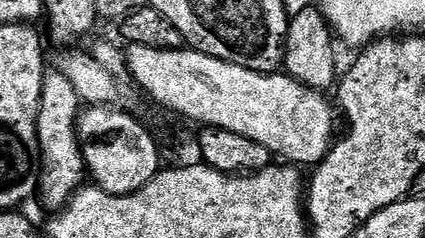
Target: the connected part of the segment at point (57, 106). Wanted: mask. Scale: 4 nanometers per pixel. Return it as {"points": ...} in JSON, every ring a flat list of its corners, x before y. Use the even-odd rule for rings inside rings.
{"points":[[62,72,48,73,44,79,43,108,39,111,39,139,40,146,43,149,41,199,43,198,44,204,51,209,51,212,62,210,71,201,76,191,84,185,83,174,85,178,89,170,85,161,85,150,81,145,80,131,77,129,81,122,81,109,79,110,79,106,81,107,79,93,76,92,67,77]]}

